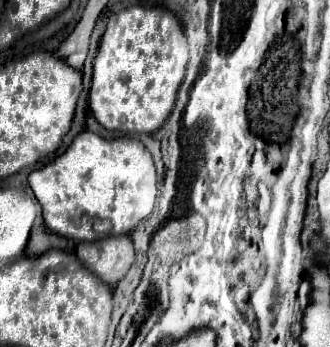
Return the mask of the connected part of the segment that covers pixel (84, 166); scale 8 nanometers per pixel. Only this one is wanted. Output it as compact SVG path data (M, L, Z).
M87 130L77 134L53 162L41 170L33 170L29 186L43 208L45 226L55 234L75 240L97 240L99 236L133 232L151 214L157 196L153 158L139 140L107 140Z

